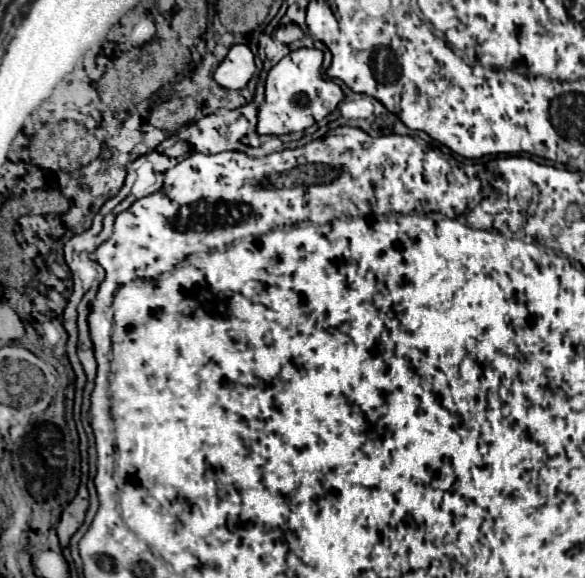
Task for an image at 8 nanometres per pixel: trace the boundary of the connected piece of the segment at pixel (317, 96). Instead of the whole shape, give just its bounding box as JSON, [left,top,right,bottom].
[258,49,342,135]

